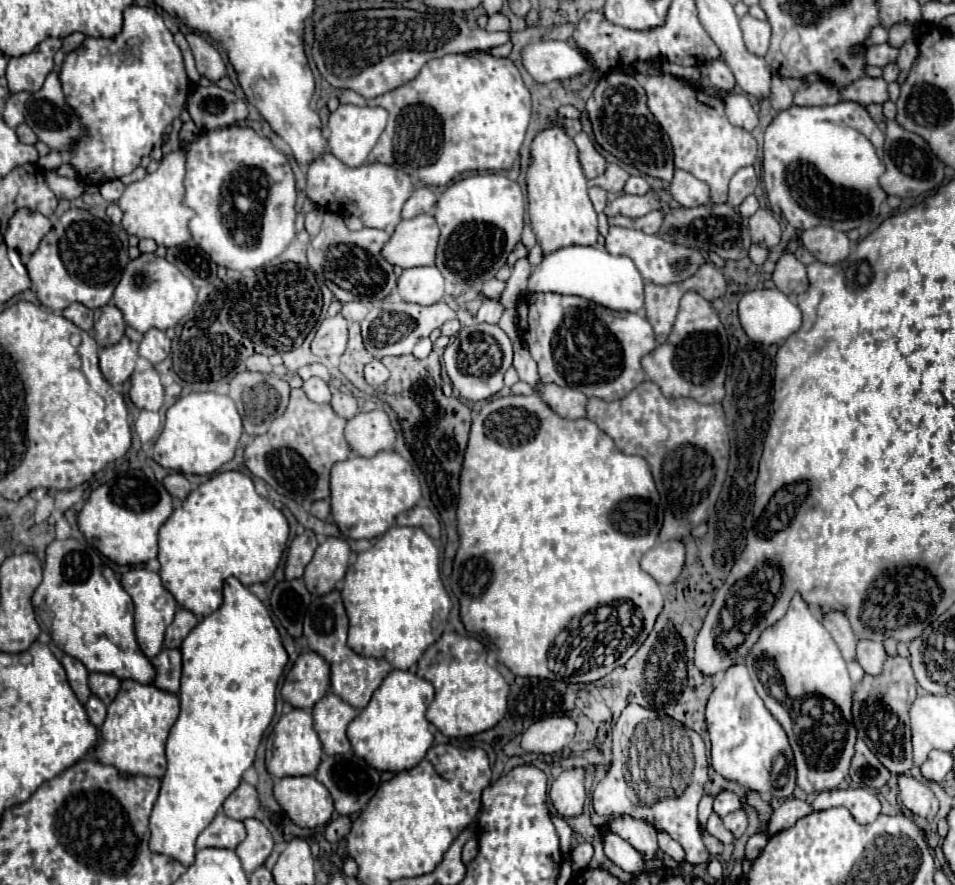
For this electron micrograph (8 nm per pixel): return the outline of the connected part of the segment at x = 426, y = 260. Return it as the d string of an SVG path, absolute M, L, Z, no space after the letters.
M429 214L401 220L383 248L383 256L393 266L415 268L433 266L439 242L439 226Z

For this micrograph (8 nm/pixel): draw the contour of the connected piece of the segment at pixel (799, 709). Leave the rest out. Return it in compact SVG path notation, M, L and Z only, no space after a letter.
M799 594L793 596L787 614L769 626L751 648L747 670L765 708L789 736L799 772L799 788L805 794L837 788L849 776L857 742L851 714L853 682L837 644Z

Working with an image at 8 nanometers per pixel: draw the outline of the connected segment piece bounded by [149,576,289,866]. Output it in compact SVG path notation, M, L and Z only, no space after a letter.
M227 578L223 586L223 604L217 612L203 618L183 640L183 676L181 676L181 714L167 738L167 772L161 782L159 798L153 806L149 830L151 852L171 856L183 866L195 860L195 840L211 824L223 802L239 786L241 776L253 766L255 752L263 732L275 714L275 690L289 656L265 604L249 592L237 578Z

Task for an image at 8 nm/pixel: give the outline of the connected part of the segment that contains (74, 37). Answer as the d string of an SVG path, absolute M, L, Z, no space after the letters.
M71 34L71 36L63 38L63 46L61 46L61 50L57 52L57 56L55 56L55 64L61 66L63 60L65 60L65 56L67 56L69 52L77 50L77 48L83 44L83 40L85 40L85 34Z

